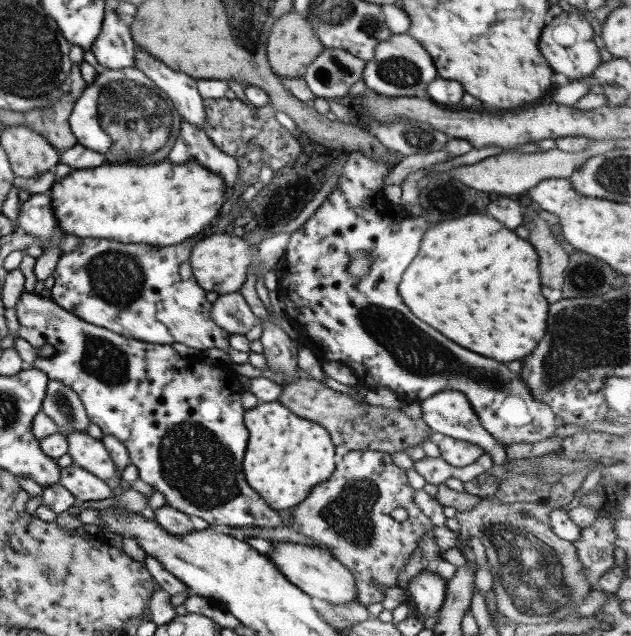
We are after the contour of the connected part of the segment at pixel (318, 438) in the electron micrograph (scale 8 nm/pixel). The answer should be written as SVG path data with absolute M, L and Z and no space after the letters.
M276 401L258 402L254 407L244 411L242 420L248 432L247 446L242 461L242 471L245 474L243 477L247 485L257 492L272 509L278 511L299 504L301 500L307 498L313 486L327 480L333 472L334 446L329 433L321 425L293 414Z

